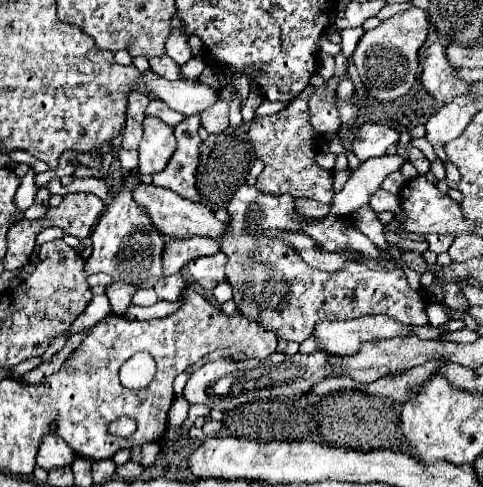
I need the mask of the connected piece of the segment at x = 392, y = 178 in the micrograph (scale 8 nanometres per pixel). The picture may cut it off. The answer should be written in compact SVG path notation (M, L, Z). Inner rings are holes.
M394 171L394 173L390 173L390 175L384 179L382 189L384 189L384 191L388 191L388 193L392 193L392 195L398 195L404 183L406 183L406 179L404 179L402 171Z

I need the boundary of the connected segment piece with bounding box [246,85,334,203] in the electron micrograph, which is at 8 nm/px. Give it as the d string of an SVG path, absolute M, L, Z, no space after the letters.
M308 85L302 93L294 97L294 101L288 103L282 111L266 117L254 117L248 125L248 141L252 145L252 151L256 159L264 161L264 171L258 175L256 189L270 195L292 195L292 197L308 197L316 199L320 203L330 203L334 197L334 177L330 171L320 169L316 165L316 153L324 147L328 141L326 135L320 135L310 125L310 111L308 111L308 99L314 93L314 85Z

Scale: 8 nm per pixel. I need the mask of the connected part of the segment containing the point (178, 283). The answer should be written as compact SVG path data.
M170 275L170 277L160 277L158 283L154 285L154 291L158 295L160 301L170 301L170 303L176 303L178 297L180 297L180 291L184 289L186 281L184 281L184 275Z

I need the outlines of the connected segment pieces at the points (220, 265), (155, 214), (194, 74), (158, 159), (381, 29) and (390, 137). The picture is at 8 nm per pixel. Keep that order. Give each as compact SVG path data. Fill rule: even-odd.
M218 251L216 255L210 255L210 257L202 257L202 259L194 259L188 263L188 271L190 271L190 277L200 281L200 279L214 279L218 283L226 281L226 261L228 257Z
M138 181L132 187L132 197L138 203L138 207L144 209L144 213L156 225L156 229L160 229L160 233L164 233L164 235L174 235L174 237L192 237L192 235L218 237L220 233L226 231L226 225L220 223L208 207L204 207L202 203L182 199L174 191L164 189L164 187L156 187L154 183L146 185L146 183Z
M192 57L190 61L186 61L180 69L182 69L182 75L188 77L188 79L198 79L198 75L204 71L206 63L202 61L202 57Z
M146 117L144 119L144 137L138 147L140 155L140 165L138 171L144 175L154 175L160 173L172 153L176 151L176 139L174 139L174 129L162 123L156 117Z
M412 7L392 19L382 21L376 29L370 29L358 41L354 51L354 63L360 69L360 79L370 97L376 101L396 101L406 95L416 81L418 73L418 51L428 35L428 15L426 11Z
M364 123L352 143L352 151L360 161L370 157L382 157L386 149L398 143L400 133L386 123Z

